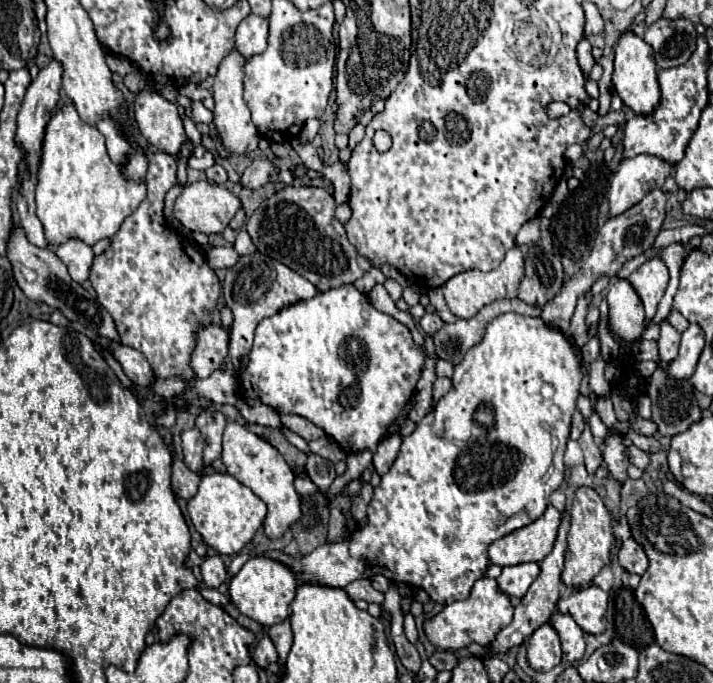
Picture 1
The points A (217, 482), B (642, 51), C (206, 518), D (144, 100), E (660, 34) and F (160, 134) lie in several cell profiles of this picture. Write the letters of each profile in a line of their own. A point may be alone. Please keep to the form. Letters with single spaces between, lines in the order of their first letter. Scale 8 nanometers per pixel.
A C
B
D F
E

